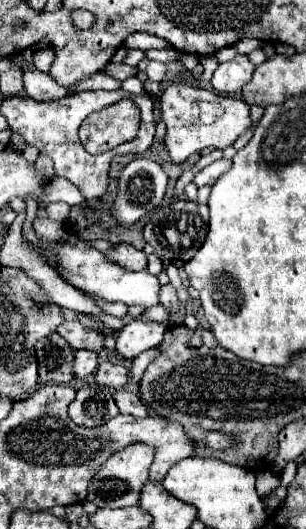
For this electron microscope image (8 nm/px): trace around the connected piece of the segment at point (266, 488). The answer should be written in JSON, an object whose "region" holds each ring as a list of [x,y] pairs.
{"region":[[[256,470],[256,490],[258,490],[260,496],[276,490],[278,486],[280,486],[280,480],[272,472],[268,472],[268,470]]]}

